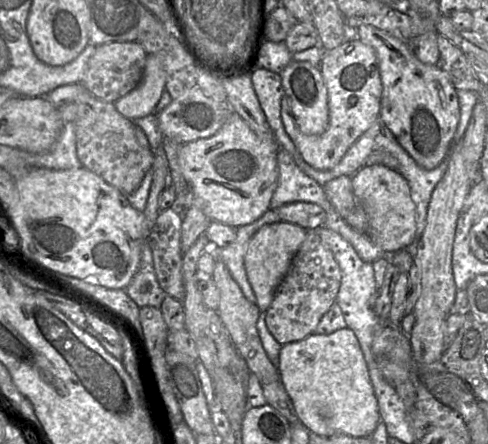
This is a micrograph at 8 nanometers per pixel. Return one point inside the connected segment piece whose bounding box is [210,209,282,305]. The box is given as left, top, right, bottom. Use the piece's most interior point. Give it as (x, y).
(232, 256)

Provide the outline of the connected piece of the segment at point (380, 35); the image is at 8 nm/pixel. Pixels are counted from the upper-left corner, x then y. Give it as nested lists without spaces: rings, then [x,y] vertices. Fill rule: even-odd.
[[[360,25],[357,27],[357,37],[372,47],[377,56],[383,87],[380,107],[381,119],[418,166],[426,170],[434,169],[448,153],[450,155],[452,140],[460,120],[458,93],[449,75],[439,65],[422,63],[410,50],[407,42],[403,42],[374,26]]]

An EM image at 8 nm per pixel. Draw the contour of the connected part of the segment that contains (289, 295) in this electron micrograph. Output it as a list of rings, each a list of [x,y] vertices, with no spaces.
[[[306,229],[306,238],[293,257],[289,271],[277,287],[270,307],[265,311],[266,325],[272,336],[284,345],[314,334],[321,318],[336,301],[340,283],[341,271],[332,251],[323,243],[316,230]]]

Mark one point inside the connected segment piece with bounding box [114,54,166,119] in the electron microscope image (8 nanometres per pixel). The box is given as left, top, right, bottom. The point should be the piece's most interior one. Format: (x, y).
(141, 101)

